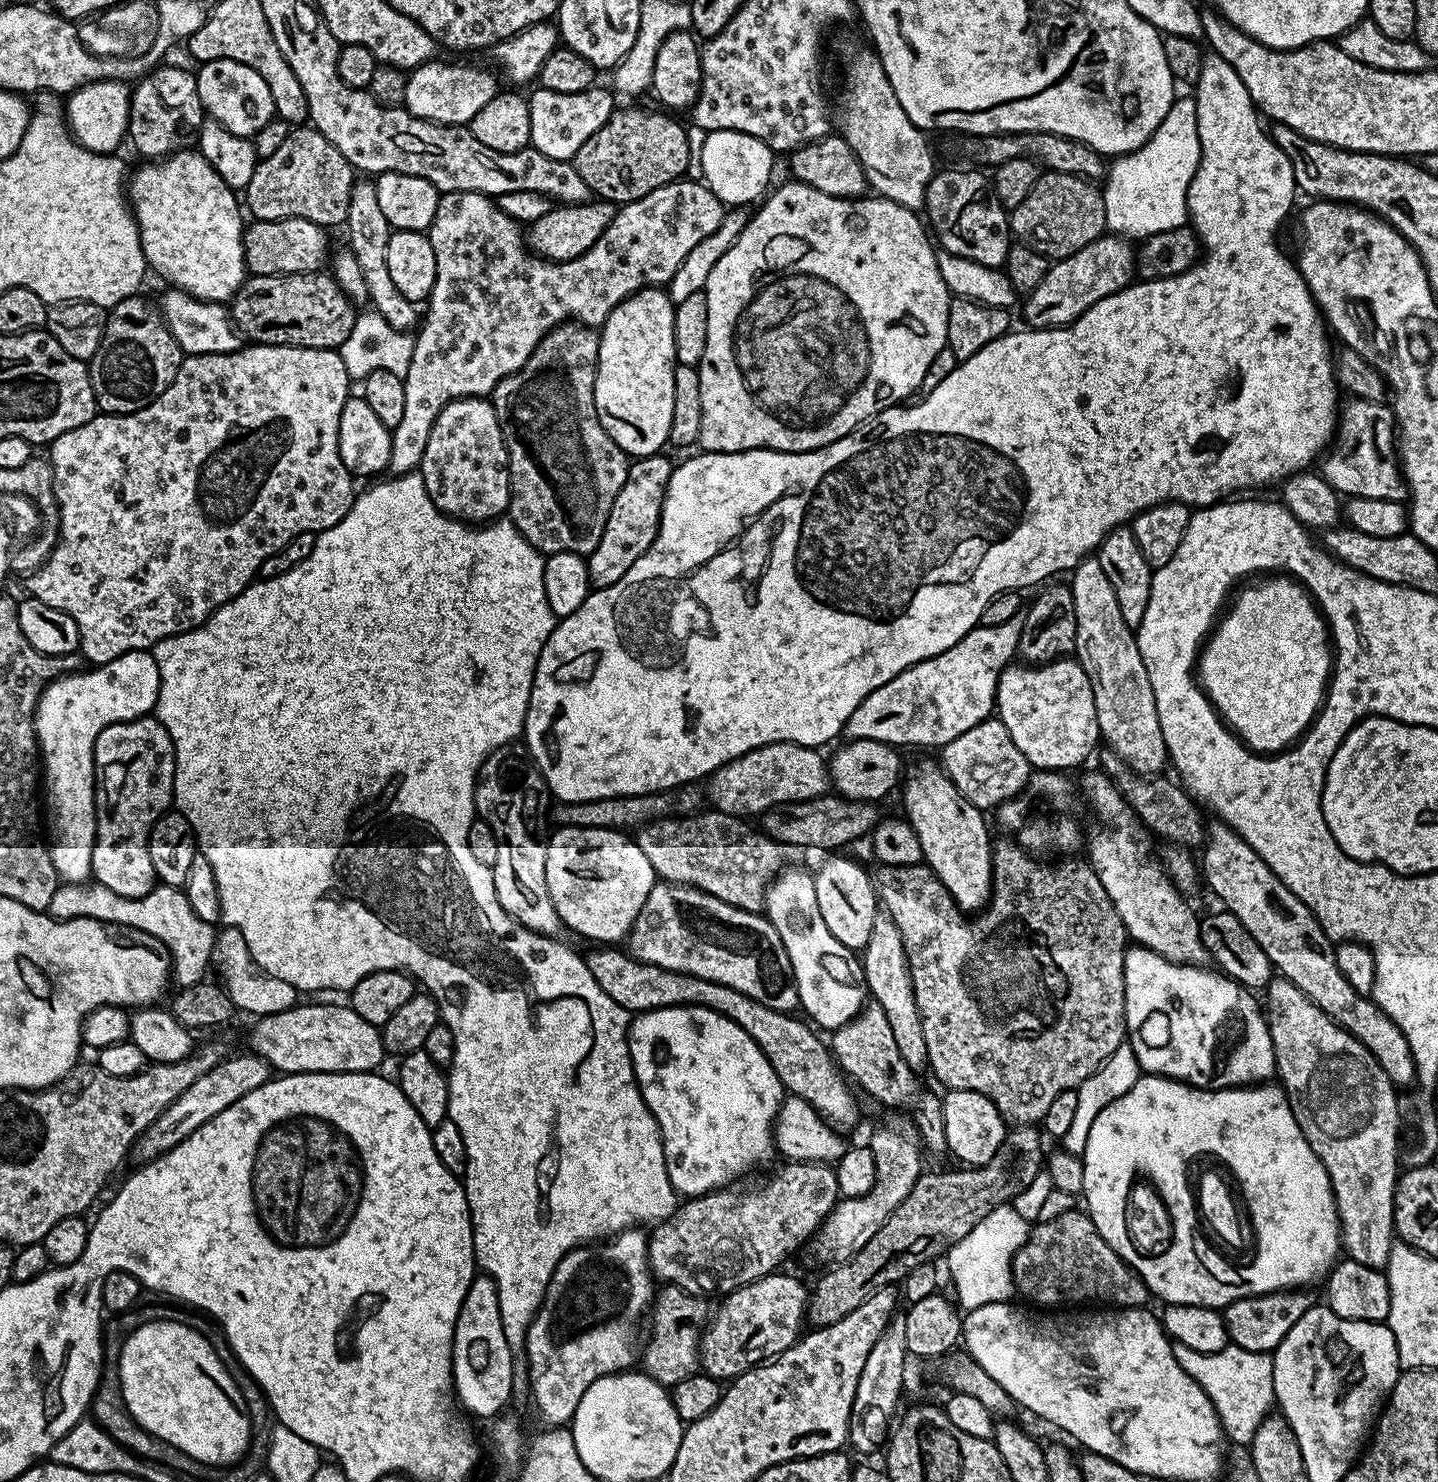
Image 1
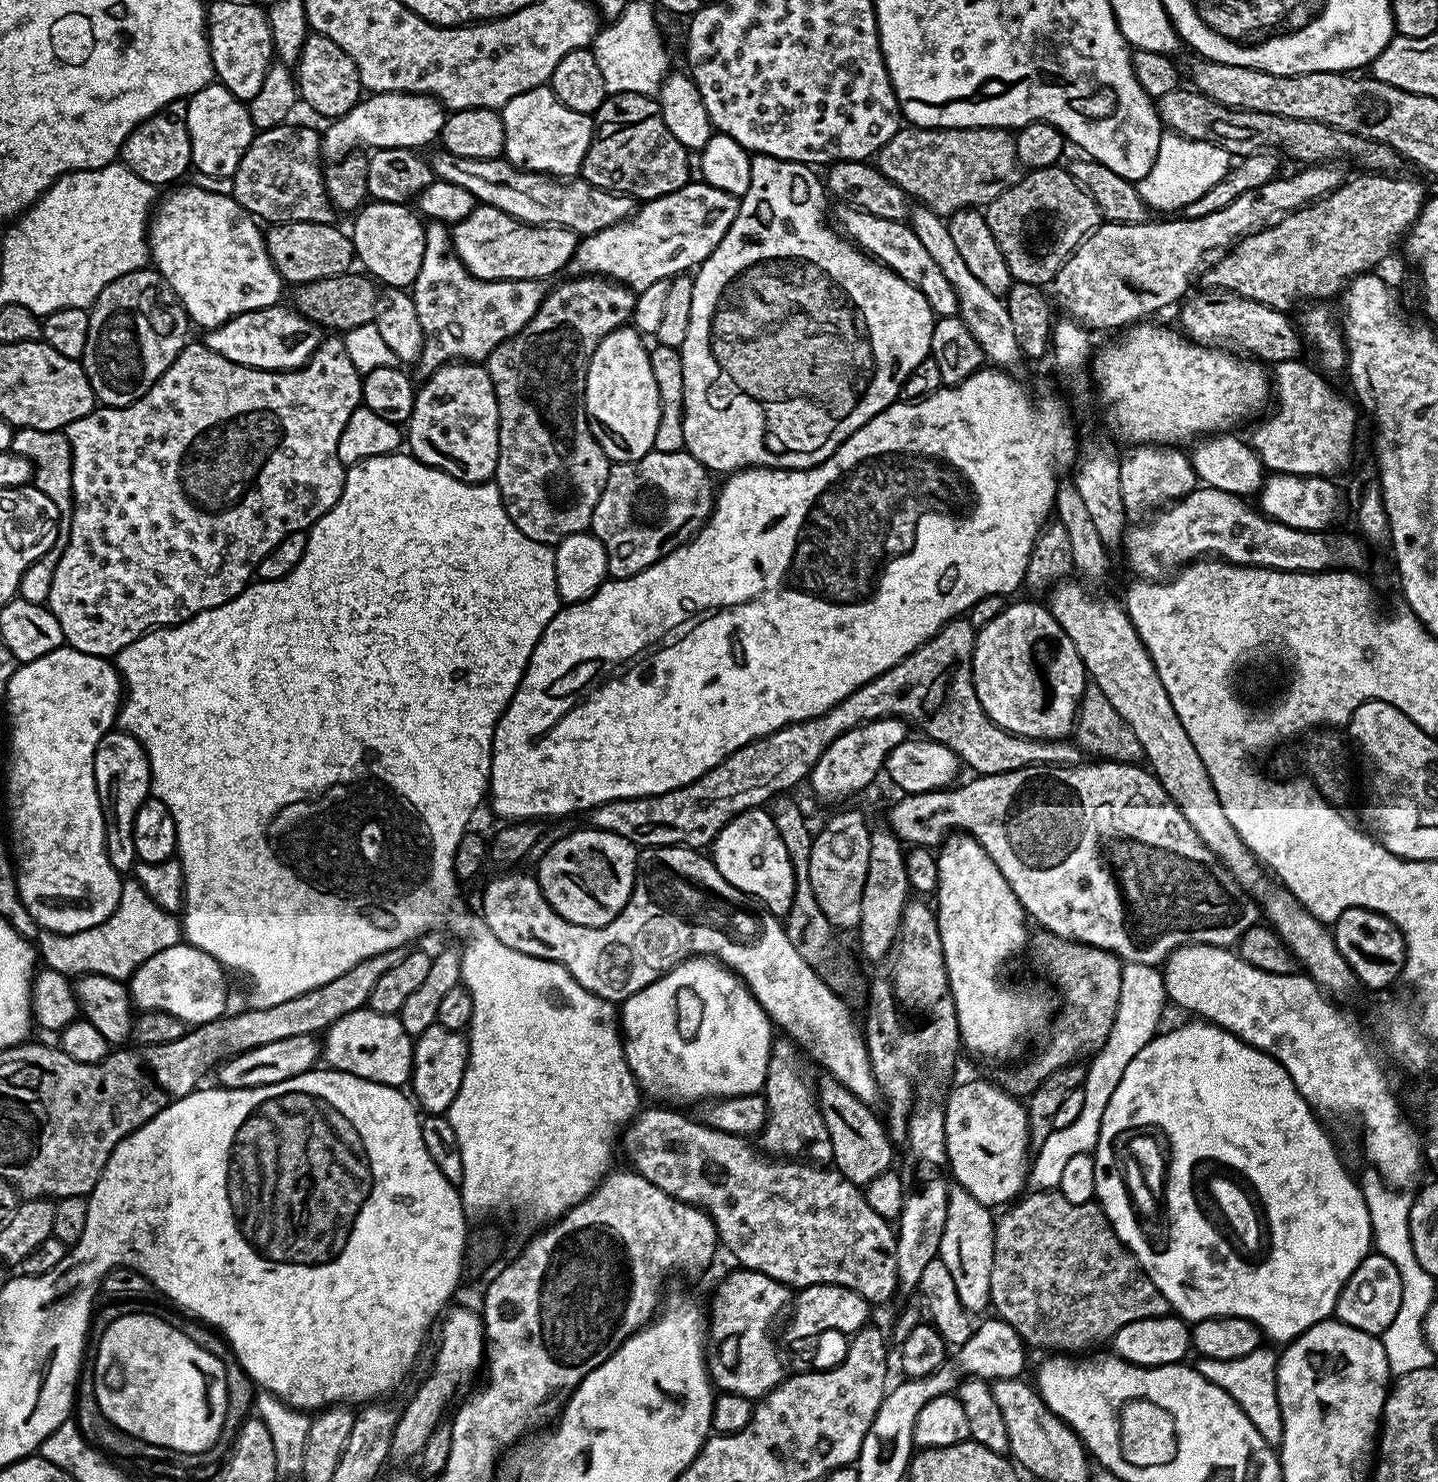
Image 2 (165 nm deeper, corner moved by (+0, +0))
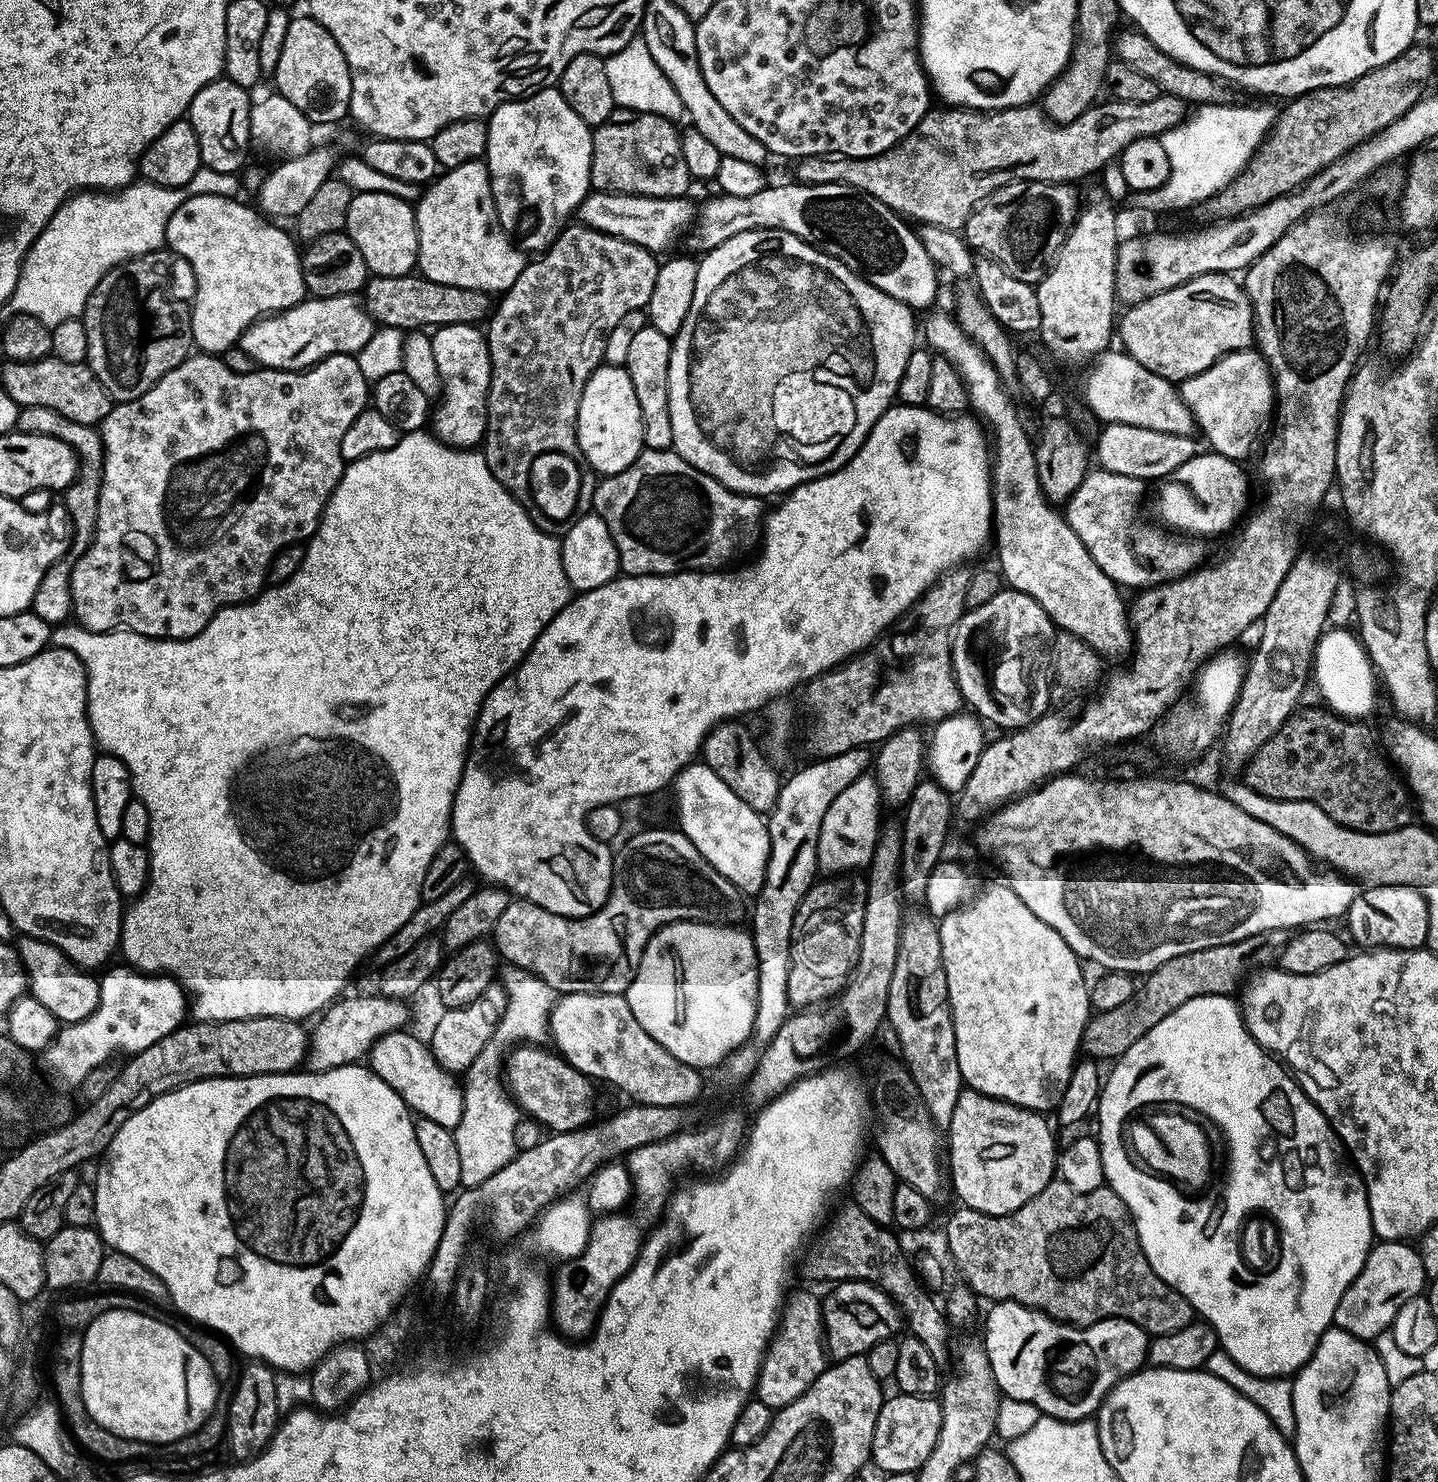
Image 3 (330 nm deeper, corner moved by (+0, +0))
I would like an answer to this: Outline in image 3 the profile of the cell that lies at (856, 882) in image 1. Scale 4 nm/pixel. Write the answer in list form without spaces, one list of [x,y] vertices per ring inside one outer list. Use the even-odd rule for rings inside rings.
[[[865,774],[850,782],[850,786],[846,786],[846,790],[842,790],[842,794],[830,802],[830,810],[826,810],[826,818],[822,818],[818,834],[816,866],[821,873],[852,874],[867,869],[882,827],[880,808],[880,787],[876,785],[875,775],[872,774]]]

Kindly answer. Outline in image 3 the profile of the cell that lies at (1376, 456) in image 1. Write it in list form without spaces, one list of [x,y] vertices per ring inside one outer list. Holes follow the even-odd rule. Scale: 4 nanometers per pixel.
[[[1251,347],[1226,353],[1219,360],[1178,384],[1180,401],[1192,411],[1198,432],[1208,439],[1213,452],[1237,462],[1252,448],[1260,436],[1260,427],[1274,416],[1272,372],[1259,351]]]

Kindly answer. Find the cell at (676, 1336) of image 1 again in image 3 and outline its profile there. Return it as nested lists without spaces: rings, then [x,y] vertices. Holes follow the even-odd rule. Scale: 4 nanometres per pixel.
[[[796,1292],[785,1299],[782,1319],[764,1352],[764,1362],[756,1378],[755,1399],[766,1402],[773,1410],[790,1406],[823,1374],[826,1367],[826,1337],[824,1335],[824,1305],[812,1292]]]

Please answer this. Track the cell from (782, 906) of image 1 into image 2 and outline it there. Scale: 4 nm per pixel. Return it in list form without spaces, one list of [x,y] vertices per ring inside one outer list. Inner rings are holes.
[[[752,808],[738,814],[716,835],[710,845],[716,869],[738,890],[754,896],[778,918],[784,918],[794,902],[795,878],[786,845],[779,837],[771,811]]]

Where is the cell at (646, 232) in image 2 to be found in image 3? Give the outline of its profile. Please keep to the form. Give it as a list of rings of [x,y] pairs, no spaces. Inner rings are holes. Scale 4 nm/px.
[[[776,184],[765,186],[758,193],[746,197],[732,197],[720,195],[702,204],[702,215],[695,221],[691,229],[692,244],[697,248],[697,253],[709,252],[722,242],[734,238],[734,234],[742,234],[746,230],[755,228],[773,228],[794,234],[802,238],[807,244],[813,244],[820,251],[830,254],[838,262],[842,262],[854,274],[861,276],[866,282],[873,284],[878,290],[890,294],[890,298],[901,300],[913,310],[919,308],[931,309],[936,300],[936,287],[939,286],[941,277],[935,260],[922,246],[919,235],[907,228],[901,217],[897,216],[891,208],[887,208],[878,198],[858,190],[854,186],[845,184]]]

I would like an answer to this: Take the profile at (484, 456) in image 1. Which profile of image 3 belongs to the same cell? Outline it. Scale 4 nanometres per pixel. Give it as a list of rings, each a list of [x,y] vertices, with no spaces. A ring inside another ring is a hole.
[[[448,324],[431,333],[434,359],[438,361],[442,395],[430,416],[436,439],[451,448],[475,449],[488,429],[488,387],[492,363],[485,333],[474,324]]]

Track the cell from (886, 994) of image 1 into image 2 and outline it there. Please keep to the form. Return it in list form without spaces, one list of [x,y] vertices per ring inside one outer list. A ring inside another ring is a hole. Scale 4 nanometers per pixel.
[[[881,826],[872,832],[870,866],[866,866],[866,886],[862,886],[862,914],[858,925],[860,948],[872,960],[883,961],[896,944],[902,910],[910,899],[905,855],[905,845],[893,834],[891,828]]]

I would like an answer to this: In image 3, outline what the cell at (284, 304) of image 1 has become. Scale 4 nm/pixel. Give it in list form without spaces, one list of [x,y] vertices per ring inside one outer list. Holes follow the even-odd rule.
[[[419,274],[372,276],[362,289],[362,303],[364,309],[371,314],[377,325],[405,330],[435,330],[444,328],[448,324],[479,325],[489,319],[494,308],[494,300],[489,293],[482,290],[466,290],[462,286],[442,286],[442,282],[430,282]]]

